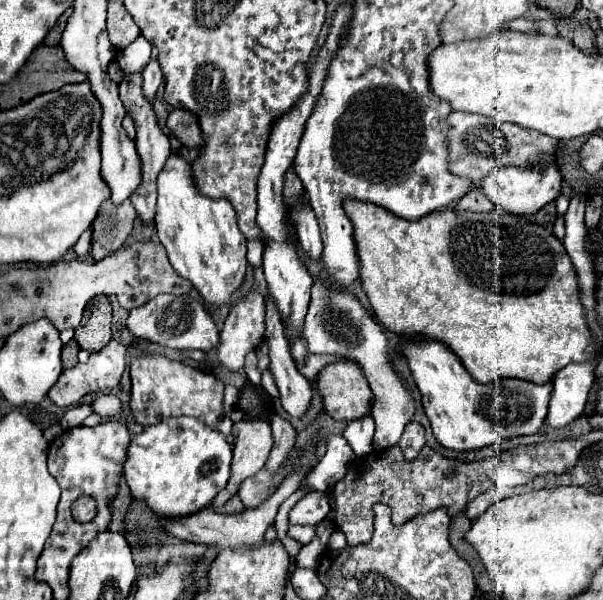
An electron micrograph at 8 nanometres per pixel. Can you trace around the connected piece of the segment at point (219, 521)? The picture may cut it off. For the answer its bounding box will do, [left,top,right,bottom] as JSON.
[158,469,310,549]

